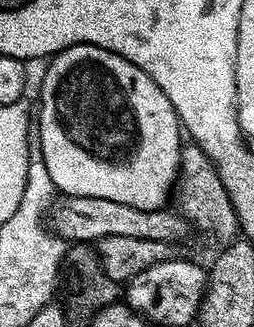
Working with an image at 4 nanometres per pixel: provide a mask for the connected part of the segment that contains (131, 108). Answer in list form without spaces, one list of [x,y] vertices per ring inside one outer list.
[[[71,46],[58,52],[45,66],[41,113],[36,113],[35,122],[42,142],[42,160],[56,191],[66,197],[107,198],[144,212],[164,209],[179,179],[183,147],[183,129],[171,102],[167,102],[167,94],[139,66],[99,46]]]

